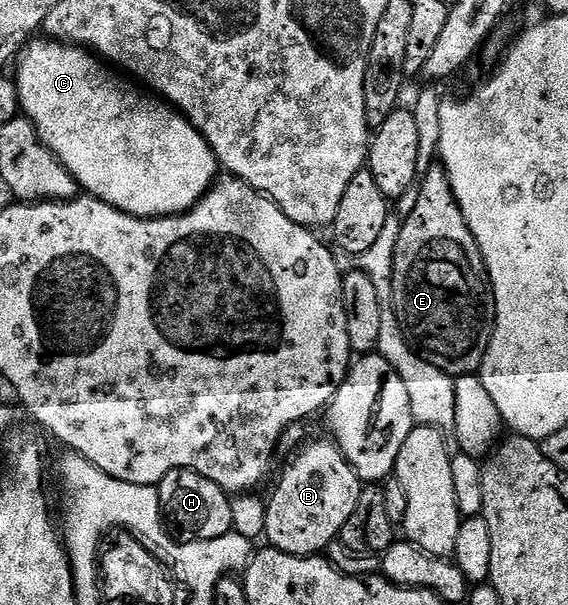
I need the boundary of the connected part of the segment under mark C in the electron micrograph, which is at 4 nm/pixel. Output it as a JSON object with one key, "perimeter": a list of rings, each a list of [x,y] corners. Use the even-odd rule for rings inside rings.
{"perimeter":[[[39,37],[23,48],[17,66],[22,114],[90,198],[105,201],[126,215],[157,219],[190,211],[216,182],[215,174],[220,174],[221,168],[199,130],[170,103],[140,89],[134,82],[126,83],[122,74],[114,75],[114,70],[92,52],[66,41]]]}

